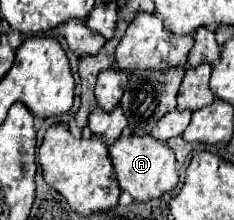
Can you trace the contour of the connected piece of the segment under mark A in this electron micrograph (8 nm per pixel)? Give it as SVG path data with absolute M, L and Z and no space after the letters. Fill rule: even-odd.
M122 134L110 146L110 158L112 158L114 174L116 174L120 188L126 190L136 202L146 202L146 200L158 198L178 184L174 150L166 142L160 142L158 138L154 138L150 134L146 134L146 136Z

